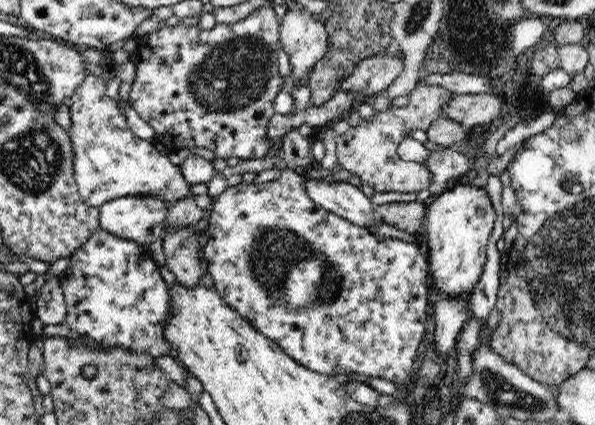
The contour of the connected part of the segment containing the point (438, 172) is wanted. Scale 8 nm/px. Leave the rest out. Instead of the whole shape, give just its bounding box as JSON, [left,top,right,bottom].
[424,148,475,193]

